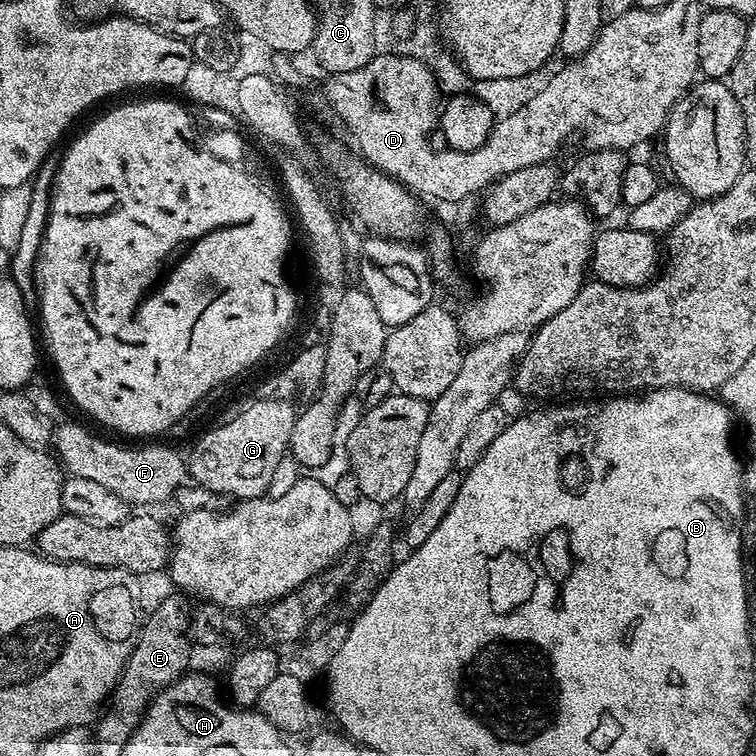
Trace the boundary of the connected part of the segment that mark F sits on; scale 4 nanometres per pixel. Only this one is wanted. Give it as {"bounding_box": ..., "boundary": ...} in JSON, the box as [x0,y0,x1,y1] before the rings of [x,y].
{"bounding_box":[52,422,188,506],"boundary":[[[72,422],[62,425],[59,423],[55,427],[52,446],[63,469],[70,476],[86,478],[101,484],[120,499],[134,506],[156,504],[168,499],[188,478],[187,463],[183,455],[180,456],[166,446],[128,448],[104,440]]]}

